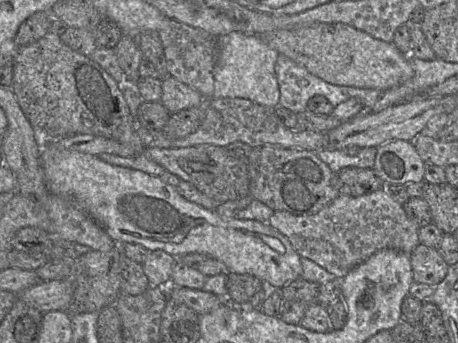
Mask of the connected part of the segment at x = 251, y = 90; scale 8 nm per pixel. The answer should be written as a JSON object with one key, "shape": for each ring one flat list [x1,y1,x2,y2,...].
{"shape":[[231,32,218,39,214,67,213,98,244,98,260,105,279,106,280,91,275,74,278,51,270,48,258,35]]}

